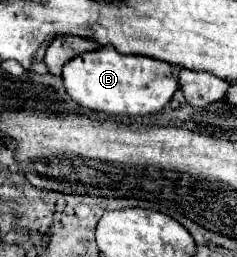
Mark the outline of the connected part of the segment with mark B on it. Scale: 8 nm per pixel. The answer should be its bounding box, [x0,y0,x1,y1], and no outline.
[62,45,178,115]

